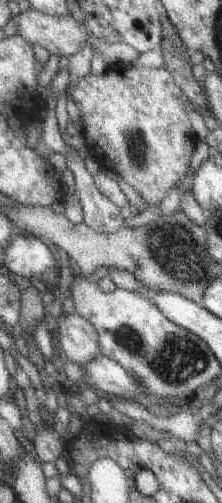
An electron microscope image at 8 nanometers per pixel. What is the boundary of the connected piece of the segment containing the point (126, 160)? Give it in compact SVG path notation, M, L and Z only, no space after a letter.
M114 64L101 76L89 73L79 78L71 94L82 117L83 145L91 155L106 172L117 173L132 186L144 204L161 204L172 187L185 177L198 142L184 106L187 97L172 80L172 74L165 67L136 68L130 64Z

